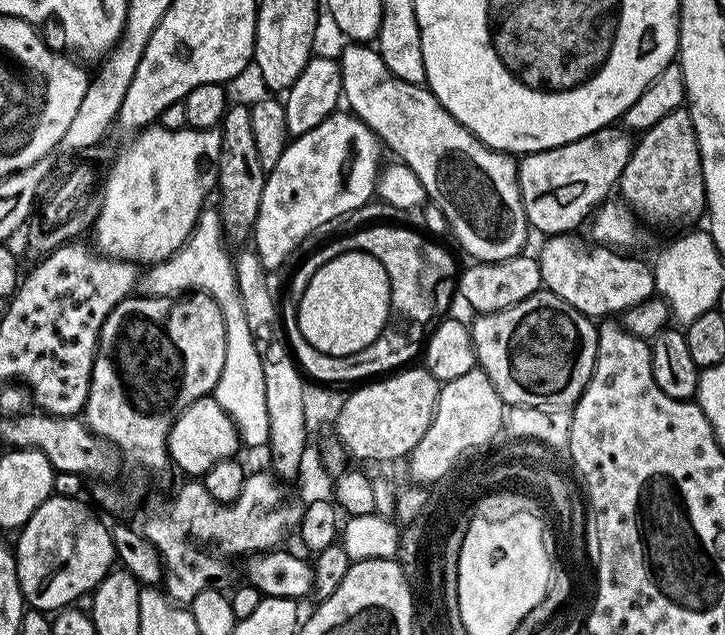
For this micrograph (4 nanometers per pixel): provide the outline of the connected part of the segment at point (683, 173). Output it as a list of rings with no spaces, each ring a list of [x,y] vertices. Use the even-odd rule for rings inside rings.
[[[687,111],[666,114],[635,141],[626,170],[622,170],[618,196],[637,217],[657,220],[660,224],[688,224],[706,208],[702,158],[694,122]]]

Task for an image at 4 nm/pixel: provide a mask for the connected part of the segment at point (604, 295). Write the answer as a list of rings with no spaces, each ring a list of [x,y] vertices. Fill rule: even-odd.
[[[565,234],[549,236],[543,241],[545,244],[538,251],[538,259],[542,285],[547,291],[562,298],[562,302],[570,302],[570,306],[584,316],[593,318],[612,318],[627,308],[638,306],[643,300],[652,299],[656,283],[649,265],[631,260],[628,254],[607,246],[593,246],[585,240],[579,240],[576,234]]]

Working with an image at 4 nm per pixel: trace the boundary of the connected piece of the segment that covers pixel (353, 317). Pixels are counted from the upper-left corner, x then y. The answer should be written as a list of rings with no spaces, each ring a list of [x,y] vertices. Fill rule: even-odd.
[[[363,250],[338,254],[312,272],[306,290],[299,293],[294,311],[302,338],[306,338],[314,350],[331,356],[366,350],[366,346],[382,334],[392,314],[386,266]]]

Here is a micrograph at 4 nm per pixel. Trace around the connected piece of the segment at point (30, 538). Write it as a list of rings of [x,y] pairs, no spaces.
[[[53,494],[19,529],[20,541],[14,544],[18,582],[22,582],[29,609],[52,614],[75,605],[76,599],[91,594],[117,563],[111,527],[96,517],[97,509],[91,503],[82,501]]]

